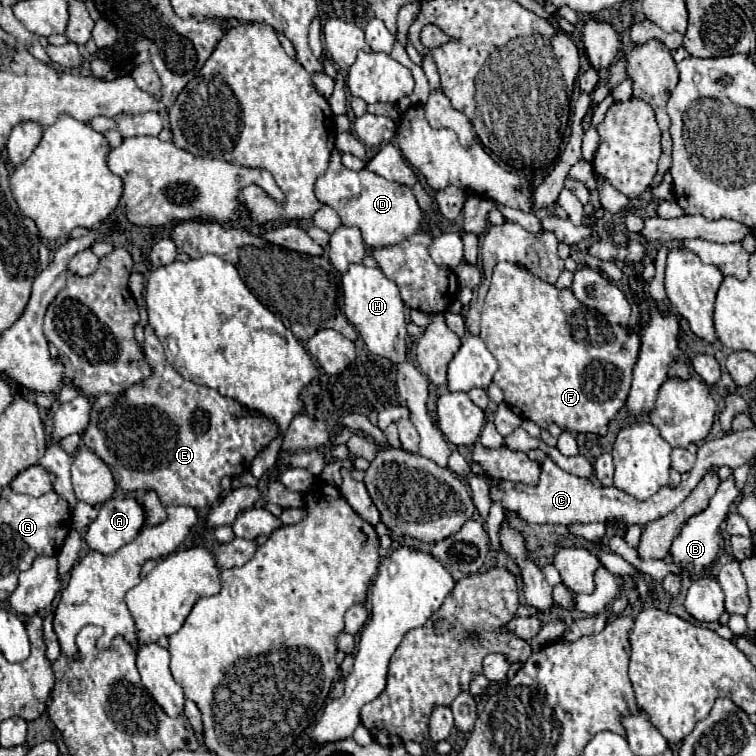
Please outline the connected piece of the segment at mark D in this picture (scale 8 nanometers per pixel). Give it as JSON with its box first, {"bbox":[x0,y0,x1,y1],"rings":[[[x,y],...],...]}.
{"bbox":[315,150,423,248],"rings":[[[333,150],[327,172],[315,182],[315,196],[321,204],[335,208],[345,226],[357,226],[365,244],[371,248],[401,244],[407,236],[413,236],[419,230],[423,220],[423,210],[409,186],[389,182],[365,168],[359,172],[345,168],[339,150]]]}

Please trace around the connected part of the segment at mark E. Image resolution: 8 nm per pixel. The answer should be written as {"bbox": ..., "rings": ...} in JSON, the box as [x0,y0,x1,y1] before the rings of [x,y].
{"bbox":[83,326,277,508],"rings":[[[145,326],[143,352],[145,352],[145,358],[147,358],[147,362],[149,362],[153,374],[151,374],[145,382],[141,382],[141,384],[131,386],[129,390],[125,390],[119,398],[117,398],[117,396],[111,396],[111,394],[97,396],[95,402],[93,402],[91,422],[89,422],[89,426],[85,428],[85,432],[83,432],[83,442],[85,442],[91,450],[95,450],[95,452],[101,456],[101,460],[103,460],[105,464],[109,464],[109,468],[113,470],[115,482],[117,482],[123,490],[127,490],[127,492],[147,492],[147,490],[155,490],[163,506],[185,504],[185,506],[191,506],[191,508],[207,508],[207,506],[211,506],[215,500],[219,500],[223,476],[227,476],[227,474],[229,474],[229,476],[239,476],[241,472],[249,470],[249,466],[251,466],[253,458],[257,456],[257,452],[263,450],[263,448],[277,436],[277,426],[275,426],[273,422],[269,422],[269,420],[249,416],[249,412],[243,410],[243,406],[241,406],[239,402],[235,402],[235,400],[231,400],[231,398],[227,398],[227,396],[221,396],[217,390],[207,388],[207,386],[199,386],[199,384],[189,382],[189,380],[185,380],[183,376],[179,376],[179,372],[175,372],[175,368],[171,368],[171,364],[167,364],[163,346],[161,346],[161,342],[157,340],[157,336],[153,334],[153,328],[151,328],[151,326]]]}

